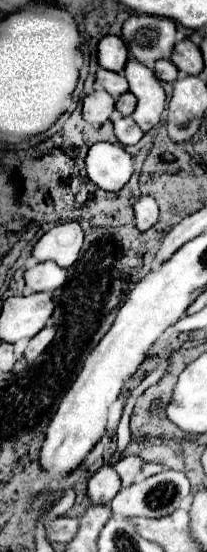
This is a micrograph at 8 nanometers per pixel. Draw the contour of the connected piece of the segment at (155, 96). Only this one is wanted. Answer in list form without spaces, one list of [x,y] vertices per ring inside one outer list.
[[[129,58],[123,74],[129,82],[129,90],[139,100],[131,116],[145,132],[149,132],[153,126],[157,126],[161,118],[165,106],[165,90],[161,88],[161,82],[153,74],[153,70],[149,70],[143,62],[135,58]]]

